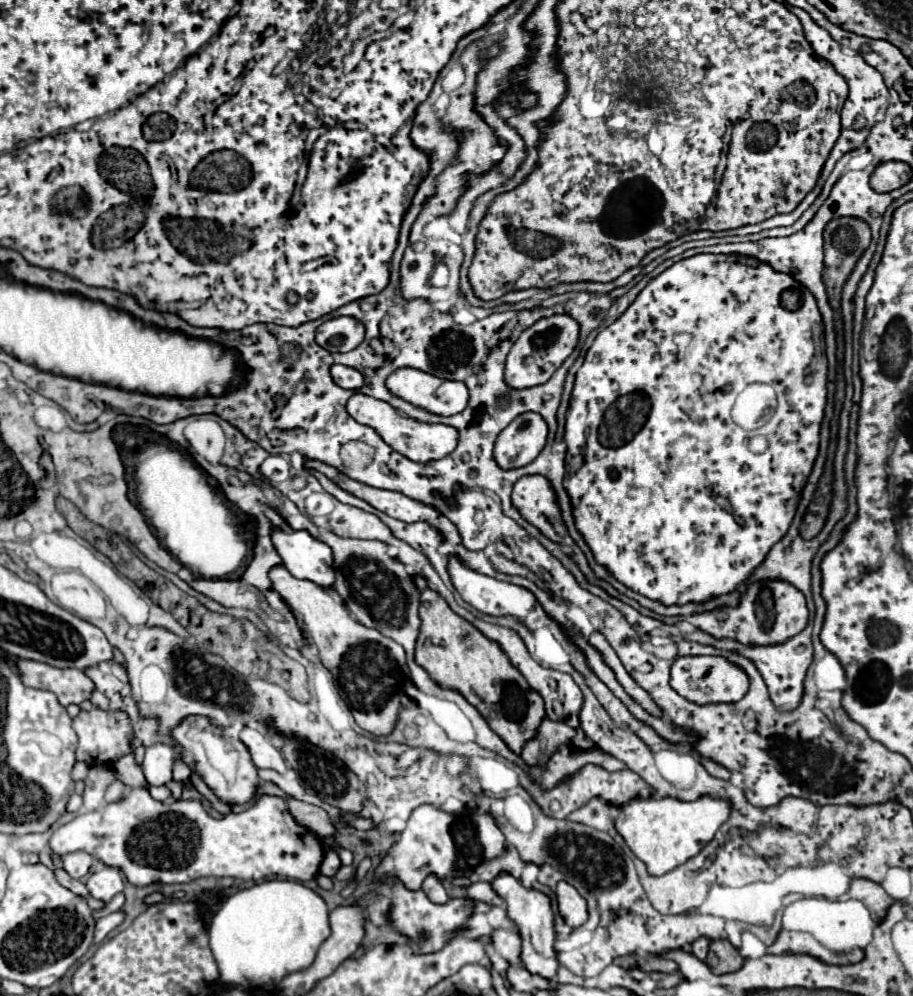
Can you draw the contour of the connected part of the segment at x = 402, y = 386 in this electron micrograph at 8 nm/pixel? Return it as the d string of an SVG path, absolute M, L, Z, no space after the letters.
M413 368L395 370L385 384L393 396L403 398L409 404L425 408L437 416L459 414L467 406L469 398L469 390L463 382L441 380Z

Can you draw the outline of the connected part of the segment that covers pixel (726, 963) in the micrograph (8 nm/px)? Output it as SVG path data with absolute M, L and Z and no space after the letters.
M713 940L709 944L709 954L705 964L711 968L713 974L731 974L743 966L743 958L739 956L737 948L727 940Z

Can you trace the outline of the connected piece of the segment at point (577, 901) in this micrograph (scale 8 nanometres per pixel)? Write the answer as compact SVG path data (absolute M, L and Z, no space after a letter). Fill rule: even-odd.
M559 882L555 896L557 896L559 914L563 916L565 924L569 924L571 928L577 928L587 920L587 902L573 886L569 886L567 882Z

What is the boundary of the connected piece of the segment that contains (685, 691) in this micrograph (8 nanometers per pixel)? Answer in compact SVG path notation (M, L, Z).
M685 656L673 662L669 684L679 696L695 704L733 704L745 696L749 678L741 668L729 664L721 656Z

